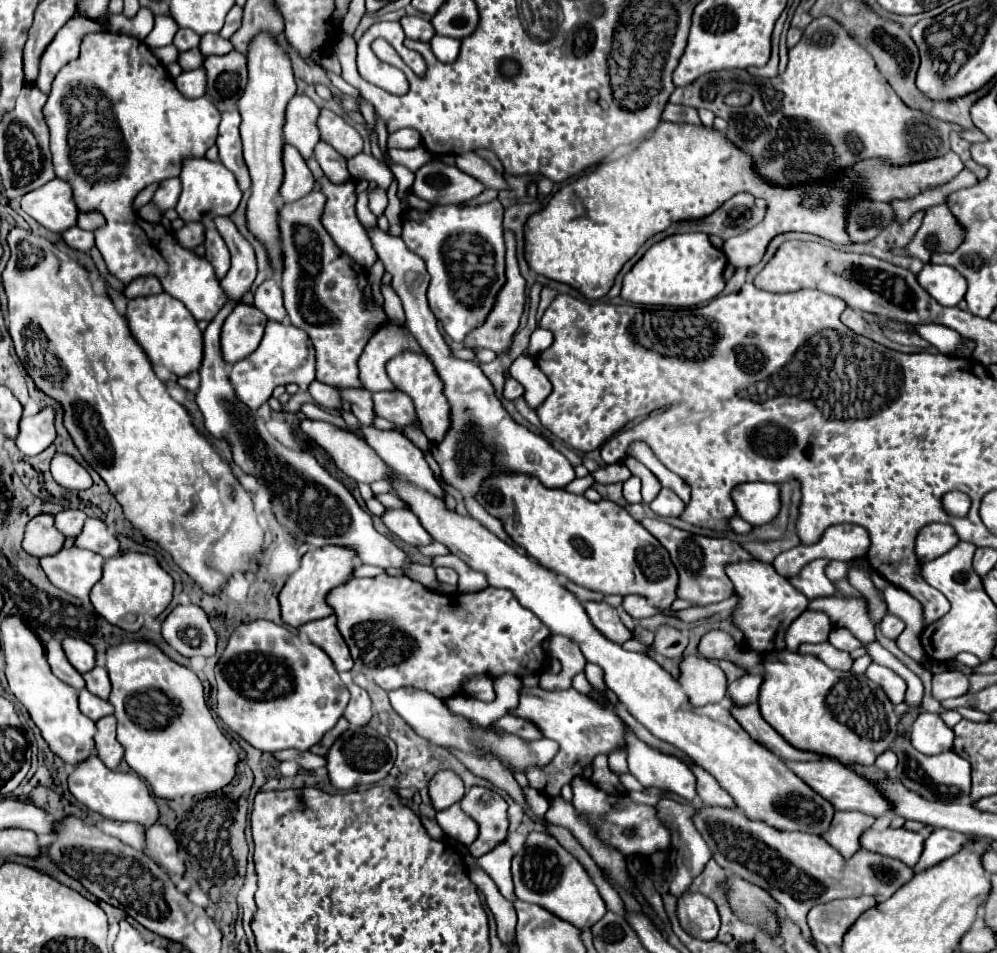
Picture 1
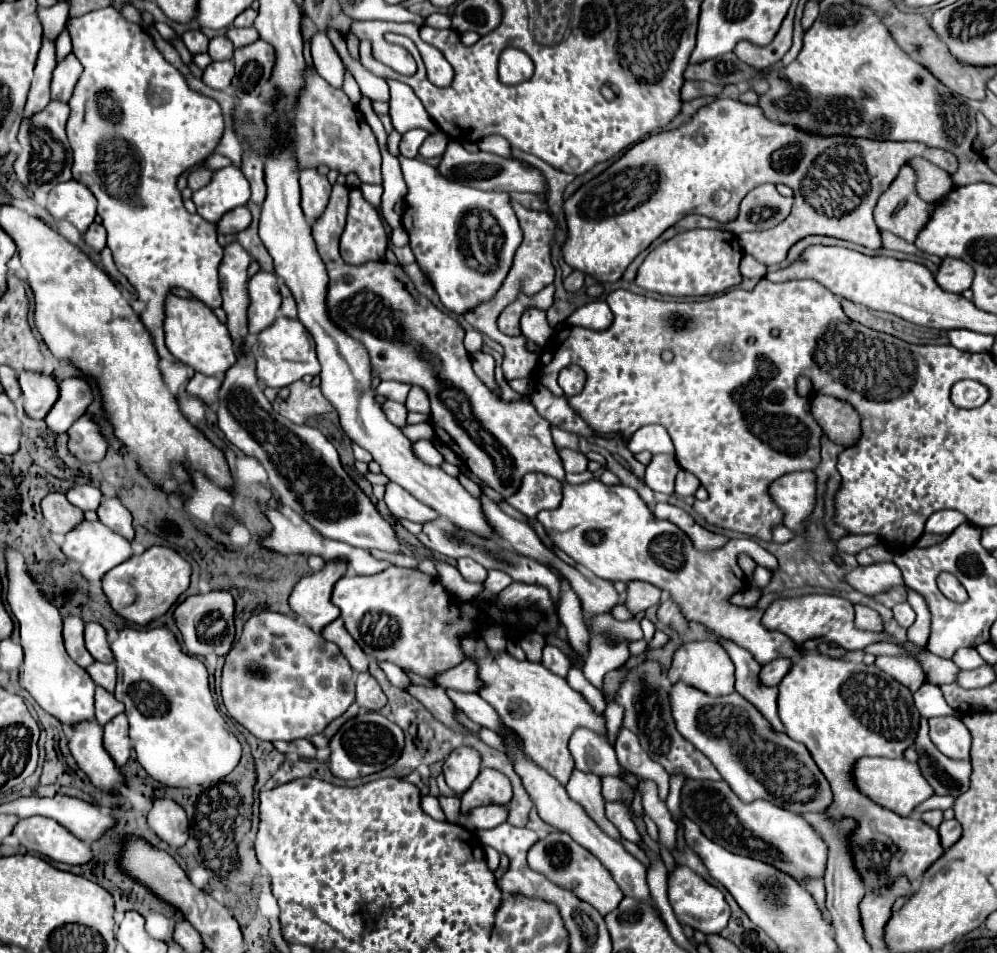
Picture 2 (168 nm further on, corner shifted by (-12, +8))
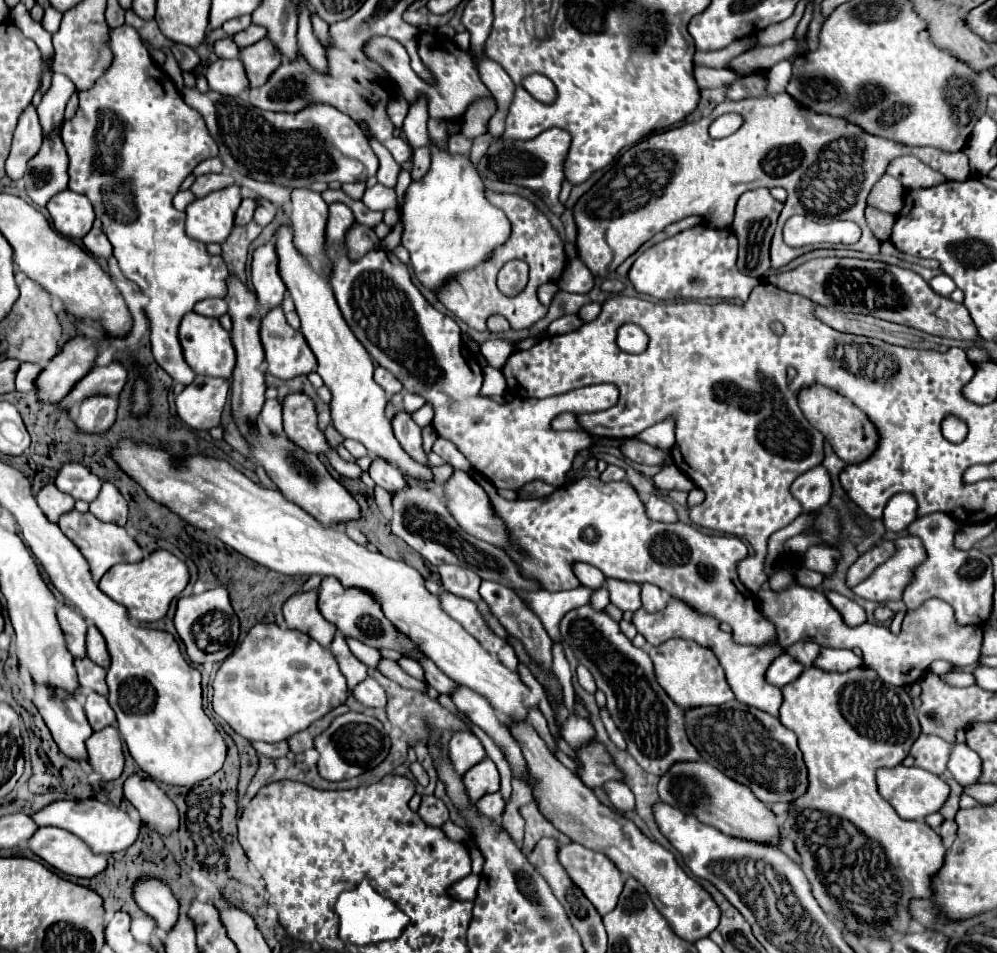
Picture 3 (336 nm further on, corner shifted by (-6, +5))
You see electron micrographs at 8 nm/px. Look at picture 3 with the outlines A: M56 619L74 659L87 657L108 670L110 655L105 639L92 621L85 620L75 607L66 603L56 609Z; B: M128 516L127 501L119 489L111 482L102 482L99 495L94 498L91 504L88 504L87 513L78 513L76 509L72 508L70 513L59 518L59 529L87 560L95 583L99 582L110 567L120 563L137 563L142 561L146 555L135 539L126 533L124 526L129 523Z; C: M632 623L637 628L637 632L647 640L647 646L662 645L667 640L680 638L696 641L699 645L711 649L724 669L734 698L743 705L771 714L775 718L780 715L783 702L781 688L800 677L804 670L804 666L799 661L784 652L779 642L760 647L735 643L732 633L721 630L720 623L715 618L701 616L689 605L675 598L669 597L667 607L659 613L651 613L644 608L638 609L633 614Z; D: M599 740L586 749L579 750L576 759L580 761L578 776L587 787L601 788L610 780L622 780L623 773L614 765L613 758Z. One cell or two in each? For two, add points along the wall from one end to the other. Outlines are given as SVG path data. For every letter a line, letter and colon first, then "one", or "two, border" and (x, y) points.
A: two, border (87, 621), (85, 624), (86, 656)
B: two, border (88, 512), (91, 512), (100, 520), (119, 524), (123, 527)
C: two, border (783, 652), (767, 666), (764, 672), (764, 677), (771, 684), (780, 688)
D: one

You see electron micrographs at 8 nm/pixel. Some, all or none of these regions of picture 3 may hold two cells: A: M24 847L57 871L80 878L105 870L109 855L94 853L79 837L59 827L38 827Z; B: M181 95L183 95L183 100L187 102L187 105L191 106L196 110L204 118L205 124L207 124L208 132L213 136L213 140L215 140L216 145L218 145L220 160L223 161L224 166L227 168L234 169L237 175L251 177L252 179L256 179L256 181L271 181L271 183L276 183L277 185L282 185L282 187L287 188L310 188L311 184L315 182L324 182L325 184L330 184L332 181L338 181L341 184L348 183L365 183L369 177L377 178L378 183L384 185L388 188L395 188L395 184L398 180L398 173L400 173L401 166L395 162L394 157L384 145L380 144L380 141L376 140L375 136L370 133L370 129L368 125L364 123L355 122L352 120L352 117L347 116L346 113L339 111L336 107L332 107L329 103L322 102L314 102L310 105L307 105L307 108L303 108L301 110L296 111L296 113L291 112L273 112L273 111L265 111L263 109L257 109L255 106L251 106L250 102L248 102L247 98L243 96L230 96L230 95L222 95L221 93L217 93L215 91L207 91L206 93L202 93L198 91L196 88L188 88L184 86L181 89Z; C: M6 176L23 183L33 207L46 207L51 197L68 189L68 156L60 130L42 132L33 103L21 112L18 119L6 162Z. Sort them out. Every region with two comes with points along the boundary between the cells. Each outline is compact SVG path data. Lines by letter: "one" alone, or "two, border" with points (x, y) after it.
A: one
B: two, border (359, 123), (358, 127), (378, 161), (379, 165), (375, 171), (376, 174)
C: two, border (42, 132), (41, 144), (26, 163), (21, 180)

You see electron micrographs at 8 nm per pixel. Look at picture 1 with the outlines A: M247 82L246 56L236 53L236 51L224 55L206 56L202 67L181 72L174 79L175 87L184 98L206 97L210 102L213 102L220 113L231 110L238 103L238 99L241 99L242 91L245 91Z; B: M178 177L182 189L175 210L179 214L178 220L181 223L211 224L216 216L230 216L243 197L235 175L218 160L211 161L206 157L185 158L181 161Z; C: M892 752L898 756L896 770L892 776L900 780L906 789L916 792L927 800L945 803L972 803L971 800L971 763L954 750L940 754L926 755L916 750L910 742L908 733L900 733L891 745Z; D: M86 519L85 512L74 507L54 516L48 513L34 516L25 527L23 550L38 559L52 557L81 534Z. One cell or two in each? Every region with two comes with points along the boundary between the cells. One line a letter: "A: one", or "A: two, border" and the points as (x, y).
A: two, border (202, 67), (205, 75), (204, 96)
B: one
C: one
D: two, border (54, 516), (54, 526), (67, 541)

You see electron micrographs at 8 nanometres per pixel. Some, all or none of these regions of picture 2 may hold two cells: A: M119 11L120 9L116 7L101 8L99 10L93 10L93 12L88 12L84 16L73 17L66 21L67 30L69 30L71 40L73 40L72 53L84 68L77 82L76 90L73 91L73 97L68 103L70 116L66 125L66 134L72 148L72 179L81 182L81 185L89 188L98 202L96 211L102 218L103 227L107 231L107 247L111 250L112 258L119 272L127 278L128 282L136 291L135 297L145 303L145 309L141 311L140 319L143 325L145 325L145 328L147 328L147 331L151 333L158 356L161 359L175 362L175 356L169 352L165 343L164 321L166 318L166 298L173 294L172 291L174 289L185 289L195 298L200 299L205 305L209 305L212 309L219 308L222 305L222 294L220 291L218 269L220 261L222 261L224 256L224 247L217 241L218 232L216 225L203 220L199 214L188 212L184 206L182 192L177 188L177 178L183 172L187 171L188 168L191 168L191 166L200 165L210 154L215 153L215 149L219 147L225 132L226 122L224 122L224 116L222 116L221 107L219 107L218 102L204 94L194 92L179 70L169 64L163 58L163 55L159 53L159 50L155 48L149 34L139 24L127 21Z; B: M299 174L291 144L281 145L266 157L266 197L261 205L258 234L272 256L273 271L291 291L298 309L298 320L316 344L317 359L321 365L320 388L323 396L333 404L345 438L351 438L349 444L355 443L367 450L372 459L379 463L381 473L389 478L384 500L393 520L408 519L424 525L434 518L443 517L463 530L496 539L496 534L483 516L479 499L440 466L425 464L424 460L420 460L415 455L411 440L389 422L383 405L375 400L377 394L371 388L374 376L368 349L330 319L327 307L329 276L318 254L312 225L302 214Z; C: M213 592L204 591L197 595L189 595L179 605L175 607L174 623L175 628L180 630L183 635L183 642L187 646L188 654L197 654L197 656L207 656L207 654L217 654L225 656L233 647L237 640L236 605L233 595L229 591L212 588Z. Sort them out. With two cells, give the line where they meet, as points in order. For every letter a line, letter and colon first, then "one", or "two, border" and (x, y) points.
A: one
B: two, border (389, 481), (391, 480), (402, 485), (419, 500), (428, 505), (438, 516)
C: one

